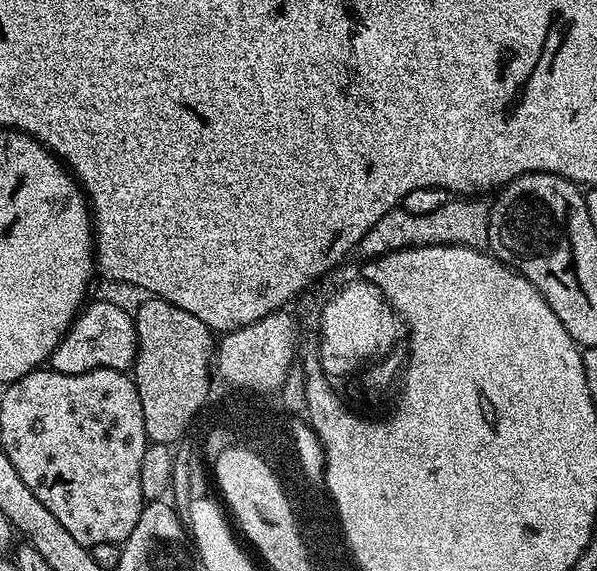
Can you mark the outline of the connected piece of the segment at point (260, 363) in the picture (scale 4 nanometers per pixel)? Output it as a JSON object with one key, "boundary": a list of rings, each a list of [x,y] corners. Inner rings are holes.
{"boundary":[[[287,309],[275,310],[254,324],[233,330],[233,336],[226,338],[221,350],[221,369],[228,378],[260,389],[274,387],[280,382],[292,354],[292,340],[298,331],[295,316],[288,313]]]}

